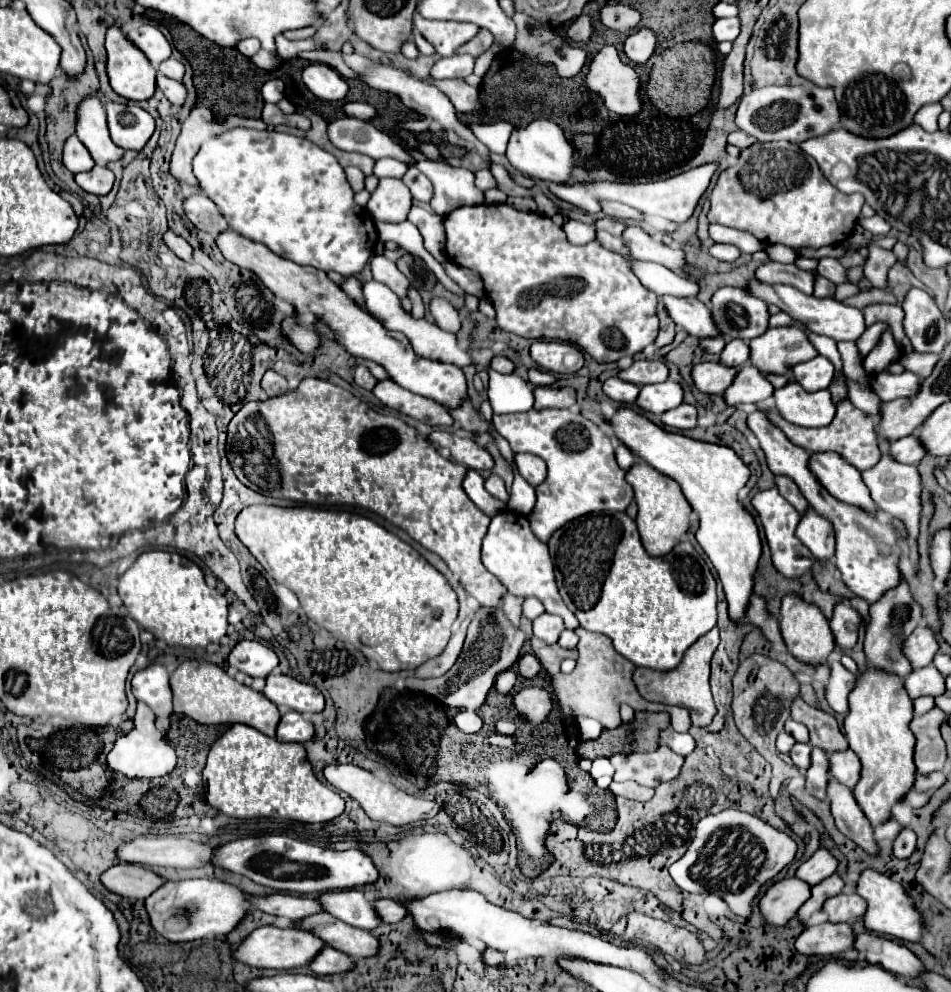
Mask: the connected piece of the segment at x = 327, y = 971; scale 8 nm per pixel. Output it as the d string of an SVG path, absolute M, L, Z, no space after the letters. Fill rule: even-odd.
M322 946L322 950L310 960L308 968L318 974L318 976L330 976L330 974L340 974L350 970L350 956L330 948L330 946Z

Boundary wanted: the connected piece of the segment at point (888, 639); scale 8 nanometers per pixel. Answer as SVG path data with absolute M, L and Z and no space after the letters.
M904 576L900 578L898 586L886 590L884 596L870 606L870 622L866 626L864 652L866 652L868 662L874 668L884 670L888 674L896 674L900 678L906 678L906 674L910 674L912 666L908 664L908 658L902 654L902 638L908 638L912 634L912 630L916 628L920 620L920 614L922 614L922 608L912 598Z

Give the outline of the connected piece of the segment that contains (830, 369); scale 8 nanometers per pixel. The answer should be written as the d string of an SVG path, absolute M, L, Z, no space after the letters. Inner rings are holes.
M816 356L812 360L796 364L792 372L796 382L800 382L804 390L822 390L830 386L834 376L834 366L824 356Z

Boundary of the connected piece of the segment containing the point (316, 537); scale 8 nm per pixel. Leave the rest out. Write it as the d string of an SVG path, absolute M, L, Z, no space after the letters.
M251 505L246 506L238 518L236 518L236 536L240 538L240 542L254 554L254 558L264 566L264 570L278 582L288 586L300 600L300 606L304 608L304 612L308 614L308 618L312 618L320 628L330 630L336 638L342 638L344 642L354 644L358 650L362 650L366 654L366 658L374 660L378 664L378 668L386 670L386 672L400 672L400 670L414 670L420 664L424 664L426 660L442 654L442 650L446 648L448 640L450 640L450 626L458 616L458 598L456 592L452 590L452 586L446 582L446 578L432 566L428 564L410 544L402 542L398 536L394 536L392 532L388 532L386 528L378 526L374 520L360 516L360 514L352 514L352 512L342 512L342 510L330 510L325 508L310 508L310 506L290 506L290 508L282 508L282 506L274 505Z

